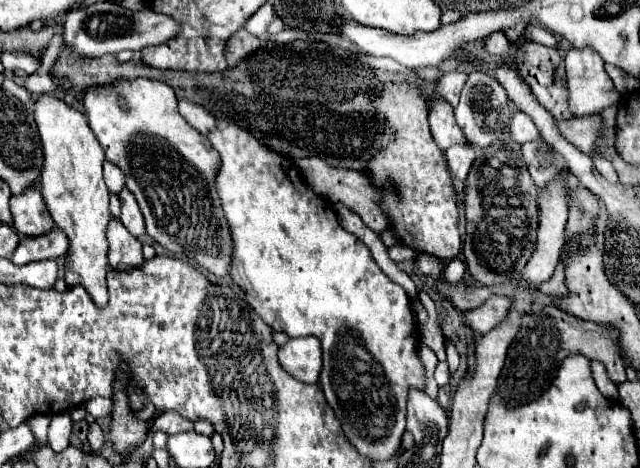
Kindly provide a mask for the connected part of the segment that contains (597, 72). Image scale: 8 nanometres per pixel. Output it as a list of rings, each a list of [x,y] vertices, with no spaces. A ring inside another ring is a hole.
[[[570,49],[566,55],[566,75],[568,75],[568,107],[570,113],[574,117],[586,117],[586,115],[594,115],[600,113],[608,107],[612,107],[612,103],[620,101],[620,95],[612,83],[612,79],[606,75],[604,71],[604,61],[600,59],[598,53],[586,49]]]

